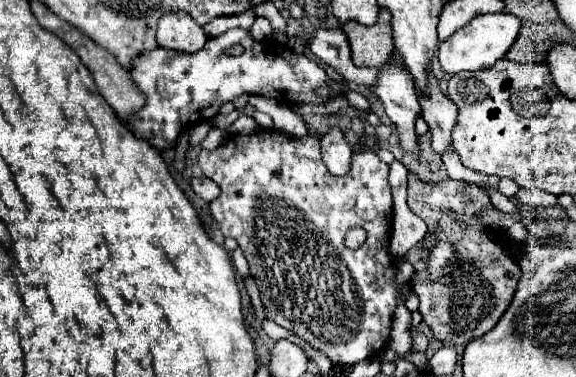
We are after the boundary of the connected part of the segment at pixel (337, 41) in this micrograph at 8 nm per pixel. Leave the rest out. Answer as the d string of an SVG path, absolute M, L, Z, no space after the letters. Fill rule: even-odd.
M316 28L308 38L308 48L334 70L338 70L348 82L360 86L372 86L378 74L378 68L356 68L350 56L348 38L340 28Z

